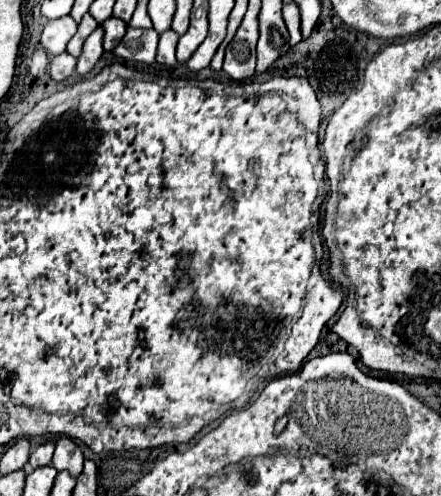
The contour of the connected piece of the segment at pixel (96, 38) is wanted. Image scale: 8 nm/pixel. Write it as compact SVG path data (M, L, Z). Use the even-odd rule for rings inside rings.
M97 27L93 35L89 35L89 39L85 41L83 53L77 59L77 73L85 75L87 71L91 71L101 55L103 55L103 27Z

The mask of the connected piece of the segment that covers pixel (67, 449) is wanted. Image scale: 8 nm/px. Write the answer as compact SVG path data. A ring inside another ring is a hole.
M61 437L57 441L55 455L53 455L53 467L57 471L67 469L73 477L77 477L81 473L81 469L83 469L83 459L85 459L83 451L69 437Z

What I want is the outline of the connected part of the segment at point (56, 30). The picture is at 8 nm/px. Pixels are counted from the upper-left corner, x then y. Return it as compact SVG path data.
M61 17L49 21L41 35L41 45L49 55L59 55L65 51L71 37L77 33L77 23L71 17Z

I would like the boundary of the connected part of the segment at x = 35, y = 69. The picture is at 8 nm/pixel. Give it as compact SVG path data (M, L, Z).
M41 49L41 51L35 51L35 53L33 53L33 57L31 57L29 71L31 71L31 75L33 75L33 77L39 77L39 75L43 75L43 73L45 73L47 65L49 65L49 57L47 57L47 53L45 53L43 49Z

